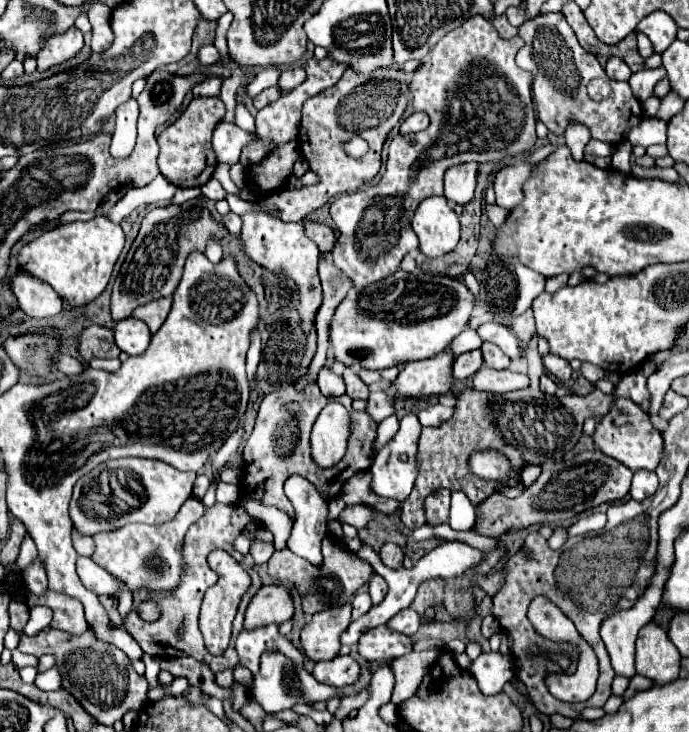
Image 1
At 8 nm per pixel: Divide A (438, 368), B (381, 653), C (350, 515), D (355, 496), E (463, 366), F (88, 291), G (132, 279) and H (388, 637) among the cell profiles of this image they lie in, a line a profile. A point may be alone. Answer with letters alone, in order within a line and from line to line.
A
B H
C
D
E
F
G

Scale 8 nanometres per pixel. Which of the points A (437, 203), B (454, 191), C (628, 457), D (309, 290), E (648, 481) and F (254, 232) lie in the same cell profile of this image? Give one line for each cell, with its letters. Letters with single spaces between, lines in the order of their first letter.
A
B
C
D F
E

